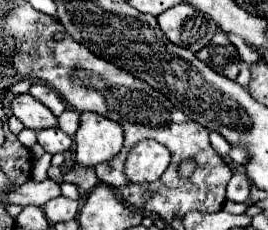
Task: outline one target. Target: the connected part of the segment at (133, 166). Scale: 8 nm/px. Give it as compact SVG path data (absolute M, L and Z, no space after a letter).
M152 139L140 141L126 159L125 173L137 184L158 180L170 163L170 151Z

